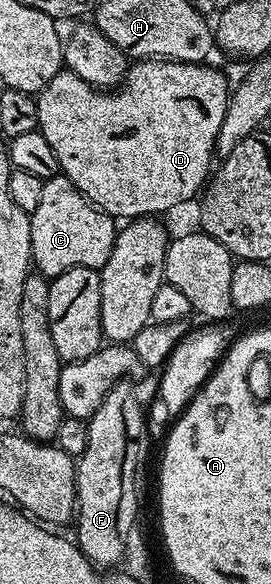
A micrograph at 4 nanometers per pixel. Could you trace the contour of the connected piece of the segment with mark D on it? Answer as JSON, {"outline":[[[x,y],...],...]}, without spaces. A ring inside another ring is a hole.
{"outline":[[[142,59],[130,66],[129,70],[125,72],[125,80],[116,89],[92,87],[87,81],[83,81],[83,77],[79,77],[67,69],[61,70],[58,75],[51,77],[51,81],[47,81],[47,85],[36,96],[39,109],[37,130],[43,137],[47,137],[47,145],[51,145],[51,149],[55,149],[55,157],[61,166],[60,174],[66,175],[85,194],[86,199],[93,206],[104,211],[106,215],[112,215],[117,221],[157,217],[162,214],[160,211],[169,211],[172,207],[187,202],[188,199],[196,200],[199,192],[206,186],[211,175],[211,168],[215,163],[219,125],[223,125],[223,117],[227,113],[231,94],[231,83],[225,80],[224,73],[209,66],[205,63],[176,63],[173,59]]]}

